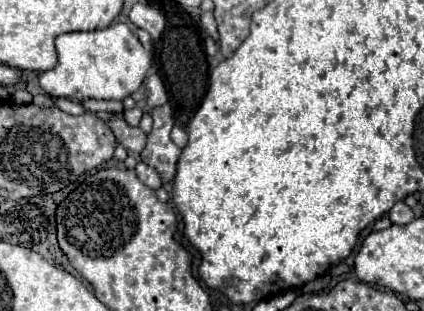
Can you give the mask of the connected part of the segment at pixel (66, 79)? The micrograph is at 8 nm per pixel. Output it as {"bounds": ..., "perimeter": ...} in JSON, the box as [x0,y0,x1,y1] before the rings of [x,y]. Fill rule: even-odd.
{"bounds":[40,23,150,99],"perimeter":[[[112,23],[106,29],[62,33],[56,37],[58,65],[40,75],[40,85],[48,95],[84,99],[126,99],[142,85],[150,67],[150,53],[124,23]]]}

